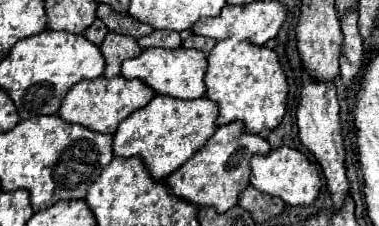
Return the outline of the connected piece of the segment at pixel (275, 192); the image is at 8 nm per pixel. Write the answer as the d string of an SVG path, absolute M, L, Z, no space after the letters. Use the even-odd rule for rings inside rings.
M290 147L274 149L266 157L254 155L254 159L250 161L250 167L252 167L250 185L254 189L258 189L260 193L284 199L284 203L288 203L288 205L310 205L310 203L314 203L314 199L318 197L320 187L322 187L322 179L320 179L316 165L310 163L306 159L306 155L302 155L300 151L290 149Z

